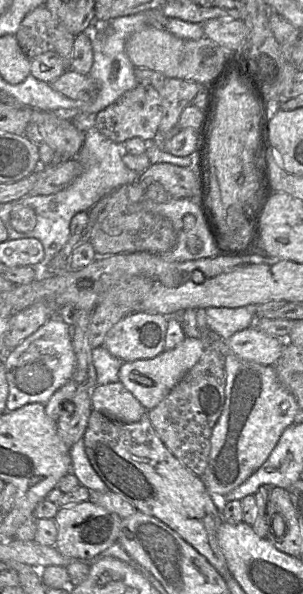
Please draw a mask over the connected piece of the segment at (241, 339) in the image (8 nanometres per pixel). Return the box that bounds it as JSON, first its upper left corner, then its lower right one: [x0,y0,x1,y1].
[226,326,286,366]

